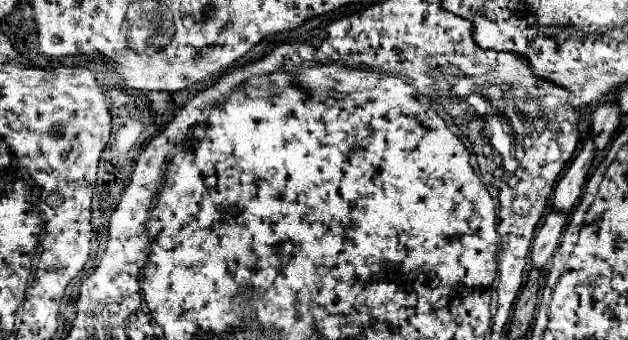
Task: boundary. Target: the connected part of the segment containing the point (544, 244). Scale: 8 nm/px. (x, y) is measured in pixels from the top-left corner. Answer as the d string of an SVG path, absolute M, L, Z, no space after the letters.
M550 211L546 215L544 225L532 243L530 257L532 257L534 267L542 269L548 263L548 259L552 257L552 253L558 247L558 237L566 225L566 219L568 219L568 215L560 215L560 211Z

